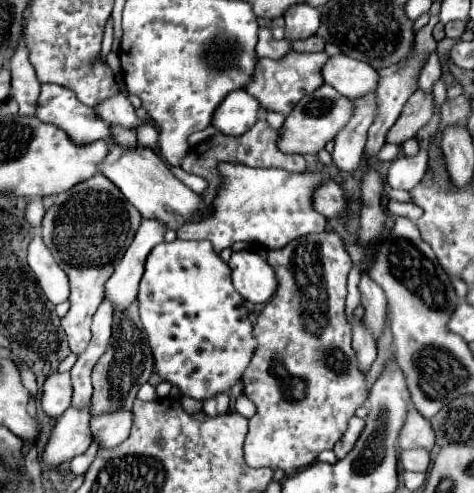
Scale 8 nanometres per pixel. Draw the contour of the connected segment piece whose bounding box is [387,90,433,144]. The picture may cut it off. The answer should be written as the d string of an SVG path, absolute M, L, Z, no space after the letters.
M417 90L403 106L403 112L397 118L397 122L391 126L387 134L387 142L403 144L405 140L415 138L417 130L429 122L431 114L433 114L433 96Z

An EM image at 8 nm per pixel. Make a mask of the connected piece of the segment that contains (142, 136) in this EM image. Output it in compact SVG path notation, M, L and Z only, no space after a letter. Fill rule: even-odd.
M142 122L136 129L138 144L152 150L158 149L158 131L151 125ZM138 132L138 133L137 133Z

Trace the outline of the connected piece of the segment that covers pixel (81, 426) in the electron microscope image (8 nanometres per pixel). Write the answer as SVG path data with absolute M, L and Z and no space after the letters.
M71 406L61 418L57 418L55 428L49 434L49 442L41 456L49 468L55 470L89 448L89 420L89 406L85 406L85 410L73 410Z

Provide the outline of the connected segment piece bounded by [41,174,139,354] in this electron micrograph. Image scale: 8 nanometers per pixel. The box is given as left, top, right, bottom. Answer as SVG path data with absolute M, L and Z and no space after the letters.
M95 174L65 194L57 194L53 206L45 212L41 224L45 246L51 250L53 258L71 282L71 310L61 320L61 326L67 334L69 348L75 354L81 354L91 340L89 326L97 306L103 302L103 284L109 274L113 274L113 266L121 260L121 254L125 254L135 238L139 228L137 214L139 210L133 208L121 190L103 174Z

